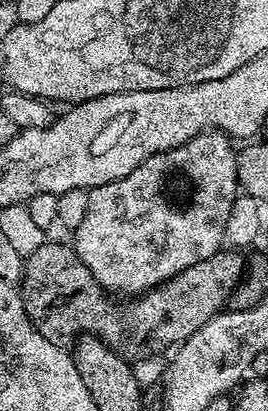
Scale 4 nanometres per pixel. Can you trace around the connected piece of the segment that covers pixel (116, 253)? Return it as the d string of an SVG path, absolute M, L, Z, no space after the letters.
M219 130L193 136L177 148L149 156L129 176L96 186L89 193L89 212L73 232L77 256L93 272L93 280L112 296L138 296L185 268L213 256L224 245L226 220L241 187L237 176L237 150Z

